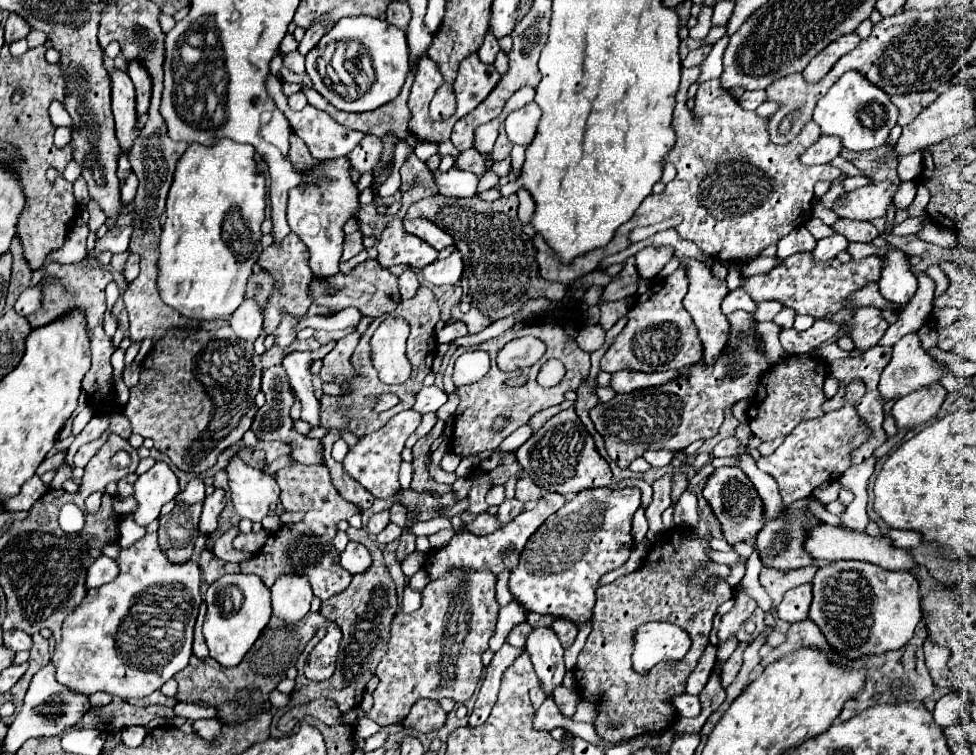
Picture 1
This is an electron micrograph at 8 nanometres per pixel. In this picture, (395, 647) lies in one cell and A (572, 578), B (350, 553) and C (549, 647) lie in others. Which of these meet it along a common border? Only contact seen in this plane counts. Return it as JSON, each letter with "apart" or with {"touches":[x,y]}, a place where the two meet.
{"A":{"touches":[495,628]},"B":"apart","C":"apart"}

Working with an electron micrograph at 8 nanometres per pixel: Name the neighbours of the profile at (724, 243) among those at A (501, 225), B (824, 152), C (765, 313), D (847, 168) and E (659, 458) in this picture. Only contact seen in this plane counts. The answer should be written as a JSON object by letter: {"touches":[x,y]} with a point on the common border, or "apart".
{"A":{"touches":[538,265]},"B":{"touches":[809,147]},"C":"apart","D":{"touches":[837,168]},"E":"apart"}

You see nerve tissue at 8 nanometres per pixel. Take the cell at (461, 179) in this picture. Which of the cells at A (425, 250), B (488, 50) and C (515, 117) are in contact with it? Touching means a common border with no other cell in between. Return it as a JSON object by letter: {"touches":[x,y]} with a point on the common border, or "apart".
{"A":"apart","B":"apart","C":"apart"}

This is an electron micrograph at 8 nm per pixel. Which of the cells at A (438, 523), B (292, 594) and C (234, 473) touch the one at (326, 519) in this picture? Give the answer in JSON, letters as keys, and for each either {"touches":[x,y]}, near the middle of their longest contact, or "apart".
{"A":"apart","B":{"touches":[298,575]},"C":{"touches":[279,488]}}

